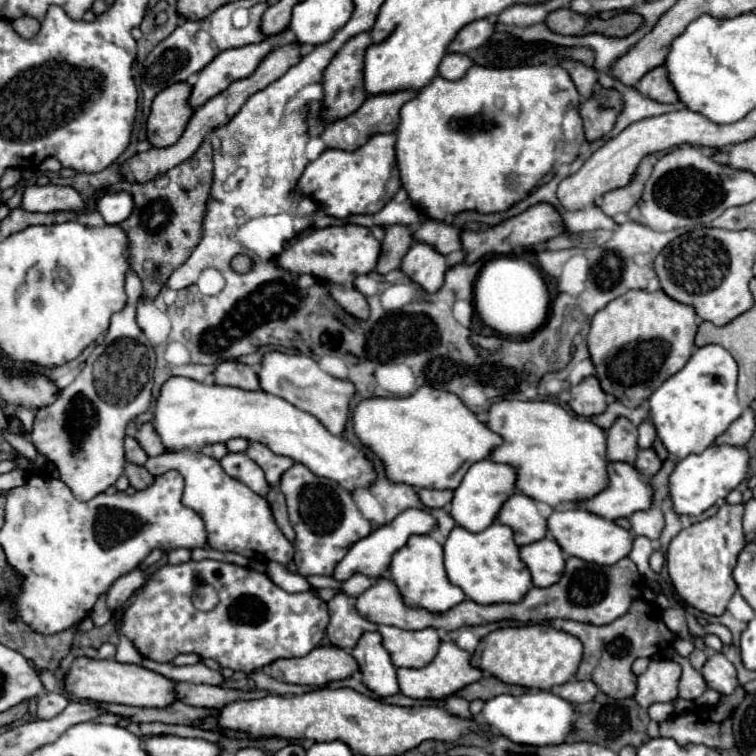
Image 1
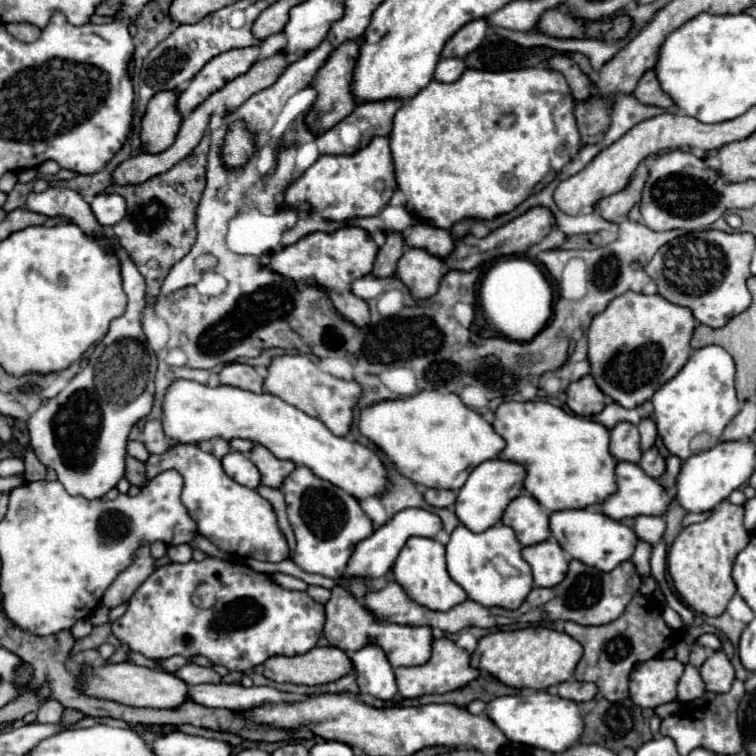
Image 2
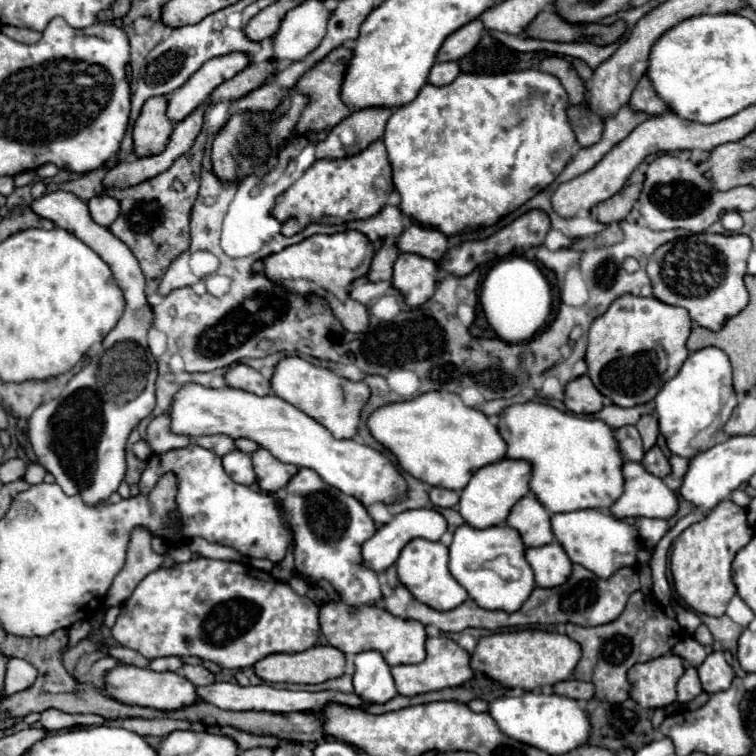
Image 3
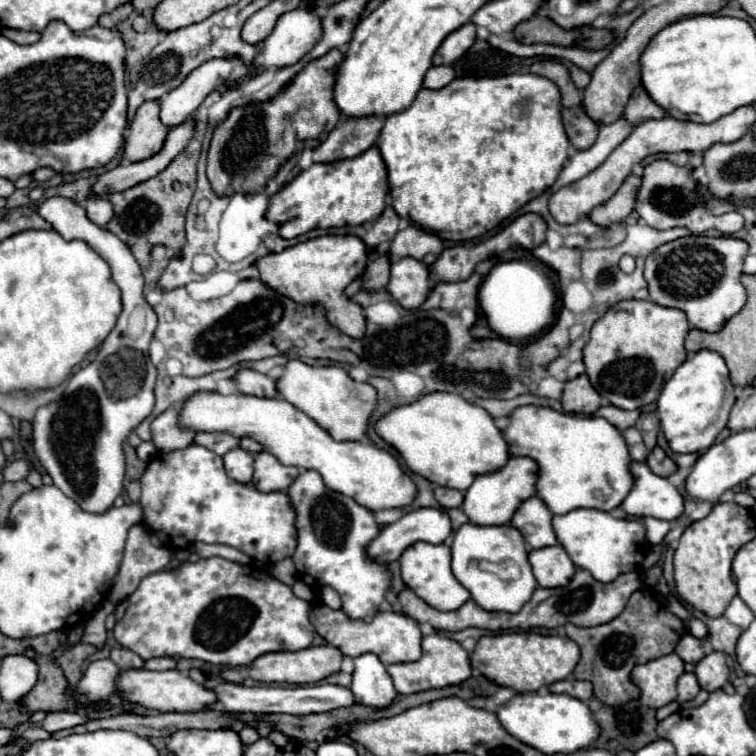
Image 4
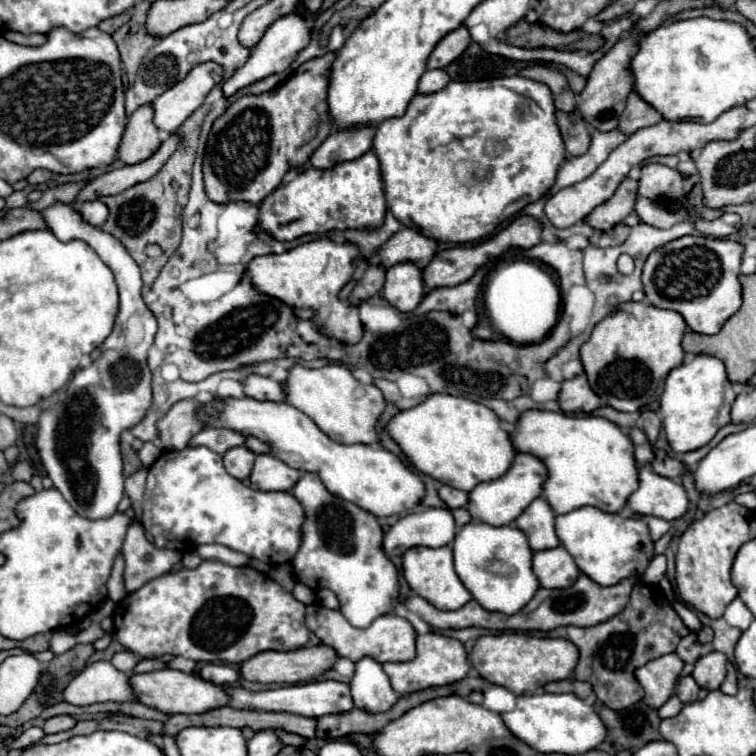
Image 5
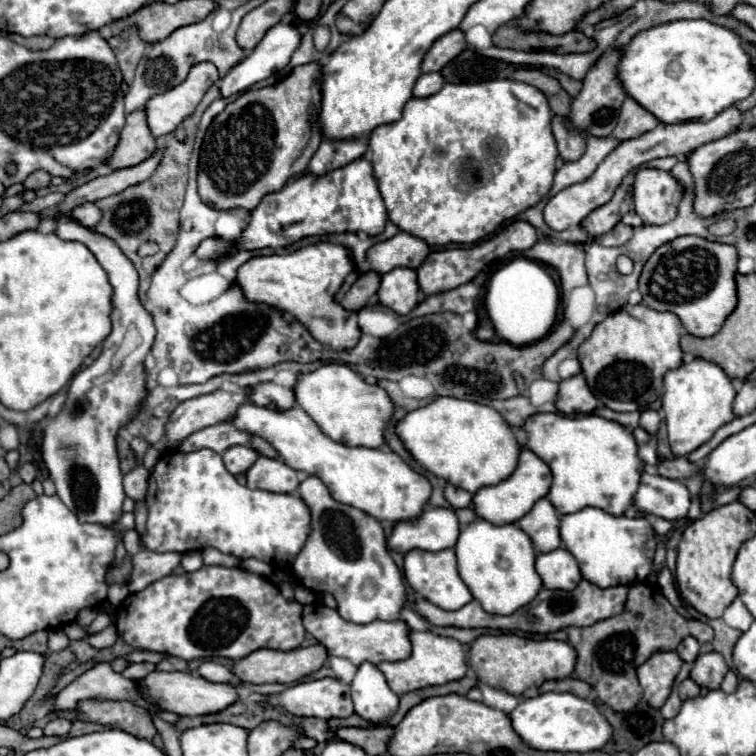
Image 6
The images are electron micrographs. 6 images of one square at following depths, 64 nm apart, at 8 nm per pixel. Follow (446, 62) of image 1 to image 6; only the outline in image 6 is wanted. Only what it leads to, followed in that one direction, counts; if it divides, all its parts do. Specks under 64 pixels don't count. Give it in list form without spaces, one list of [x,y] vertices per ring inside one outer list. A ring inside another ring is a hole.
[[[440,72],[422,74],[422,76],[416,80],[416,86],[414,86],[414,96],[416,96],[416,98],[426,98],[426,96],[432,96],[432,94],[436,94],[442,86],[444,86],[444,78],[442,78],[442,74],[440,74]]]

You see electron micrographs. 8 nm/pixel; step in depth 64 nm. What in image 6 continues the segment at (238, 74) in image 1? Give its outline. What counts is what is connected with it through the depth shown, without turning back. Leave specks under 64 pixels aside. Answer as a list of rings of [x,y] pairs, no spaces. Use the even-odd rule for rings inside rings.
[[[200,62],[190,70],[188,78],[180,86],[150,98],[144,110],[148,114],[148,126],[152,128],[152,134],[162,136],[176,130],[176,126],[194,112],[206,90],[216,80],[216,66],[212,66],[212,62]]]

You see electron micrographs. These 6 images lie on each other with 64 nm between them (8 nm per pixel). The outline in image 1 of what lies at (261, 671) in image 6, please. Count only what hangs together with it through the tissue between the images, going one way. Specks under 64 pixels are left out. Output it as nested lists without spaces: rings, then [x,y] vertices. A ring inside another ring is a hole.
[[[316,646],[302,658],[276,660],[268,666],[272,678],[302,686],[326,686],[358,672],[358,662],[338,646]]]

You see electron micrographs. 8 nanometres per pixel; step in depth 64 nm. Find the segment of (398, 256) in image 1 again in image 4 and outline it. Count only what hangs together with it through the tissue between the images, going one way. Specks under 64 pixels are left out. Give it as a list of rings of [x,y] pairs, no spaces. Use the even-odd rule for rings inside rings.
[[[378,254],[366,268],[362,276],[362,288],[366,290],[376,290],[388,284],[390,280],[390,256],[388,254]]]

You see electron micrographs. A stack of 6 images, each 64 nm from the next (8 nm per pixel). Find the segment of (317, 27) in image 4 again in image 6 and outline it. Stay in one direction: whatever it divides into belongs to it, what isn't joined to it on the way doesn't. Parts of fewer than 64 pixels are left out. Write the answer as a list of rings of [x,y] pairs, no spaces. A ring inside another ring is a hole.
[[[278,22],[276,26],[272,26],[264,38],[260,40],[260,44],[238,64],[234,66],[224,78],[218,80],[218,88],[222,92],[224,98],[232,96],[232,94],[238,94],[238,92],[244,92],[248,90],[252,84],[260,82],[260,80],[266,80],[270,78],[272,74],[276,74],[278,70],[282,70],[284,66],[288,66],[290,62],[290,56],[294,54],[294,50],[300,46],[300,40],[302,40],[302,34],[298,30],[298,26],[294,22]]]

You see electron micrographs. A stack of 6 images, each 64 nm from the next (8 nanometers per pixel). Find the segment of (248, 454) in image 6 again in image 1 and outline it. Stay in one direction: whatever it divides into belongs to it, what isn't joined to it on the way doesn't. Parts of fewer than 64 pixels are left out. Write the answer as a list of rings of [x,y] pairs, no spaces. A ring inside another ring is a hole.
[[[238,452],[238,454],[226,454],[220,460],[224,472],[230,478],[236,478],[238,482],[246,484],[248,488],[252,488],[256,494],[266,496],[270,492],[270,486],[264,478],[264,470],[260,470],[260,466],[256,466],[256,462],[252,462],[246,454]]]

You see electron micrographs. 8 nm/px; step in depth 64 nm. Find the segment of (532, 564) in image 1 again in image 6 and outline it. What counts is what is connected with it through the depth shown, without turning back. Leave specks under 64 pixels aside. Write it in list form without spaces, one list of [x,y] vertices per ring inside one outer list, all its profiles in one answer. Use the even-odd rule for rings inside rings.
[[[552,550],[548,554],[536,556],[536,572],[542,578],[544,588],[552,590],[574,590],[582,580],[576,558],[568,554],[568,550]]]

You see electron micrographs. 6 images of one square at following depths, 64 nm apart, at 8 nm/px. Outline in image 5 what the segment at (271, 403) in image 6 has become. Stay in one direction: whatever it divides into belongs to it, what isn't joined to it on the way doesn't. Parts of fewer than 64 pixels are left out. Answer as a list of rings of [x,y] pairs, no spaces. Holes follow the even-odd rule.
[[[250,374],[244,378],[242,386],[244,386],[244,394],[250,398],[256,398],[256,400],[272,400],[272,402],[286,400],[282,384],[274,382],[272,378],[266,378],[266,376]]]

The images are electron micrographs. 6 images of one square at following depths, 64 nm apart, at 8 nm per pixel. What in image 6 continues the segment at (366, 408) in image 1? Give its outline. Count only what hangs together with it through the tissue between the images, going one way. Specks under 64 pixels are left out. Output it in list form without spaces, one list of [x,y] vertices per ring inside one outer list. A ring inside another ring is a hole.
[[[436,396],[430,404],[400,418],[394,430],[424,470],[472,494],[482,486],[494,486],[508,478],[520,454],[520,444],[500,412],[472,400]]]

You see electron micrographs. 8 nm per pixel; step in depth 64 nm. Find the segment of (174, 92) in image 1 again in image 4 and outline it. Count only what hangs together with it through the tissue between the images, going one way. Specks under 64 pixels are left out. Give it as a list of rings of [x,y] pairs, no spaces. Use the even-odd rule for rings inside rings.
[[[148,100],[144,102],[132,124],[128,126],[126,142],[124,142],[124,158],[130,162],[146,160],[162,150],[164,140],[168,136],[168,126],[160,122],[160,102]]]

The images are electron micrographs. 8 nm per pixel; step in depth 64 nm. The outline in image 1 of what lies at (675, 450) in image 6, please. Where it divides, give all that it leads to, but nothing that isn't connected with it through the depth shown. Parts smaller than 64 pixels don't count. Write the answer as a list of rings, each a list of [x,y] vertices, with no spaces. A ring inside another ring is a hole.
[[[722,346],[696,348],[688,364],[664,380],[648,398],[650,418],[658,438],[674,458],[700,454],[742,414],[736,398],[738,366]]]

